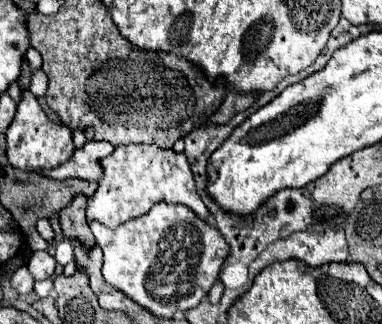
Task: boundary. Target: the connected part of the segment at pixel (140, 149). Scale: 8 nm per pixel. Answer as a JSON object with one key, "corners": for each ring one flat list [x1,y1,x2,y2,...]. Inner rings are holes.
{"corners":[[128,144,116,146,116,152,104,158,100,164,104,168,104,176,98,182,96,194,88,198,88,220,116,228,128,218,146,214,152,204,160,200,168,204,184,204,192,208,202,220,208,218,208,208,196,190,192,170,188,168,184,154,176,154,172,148,158,148,154,144]]}

